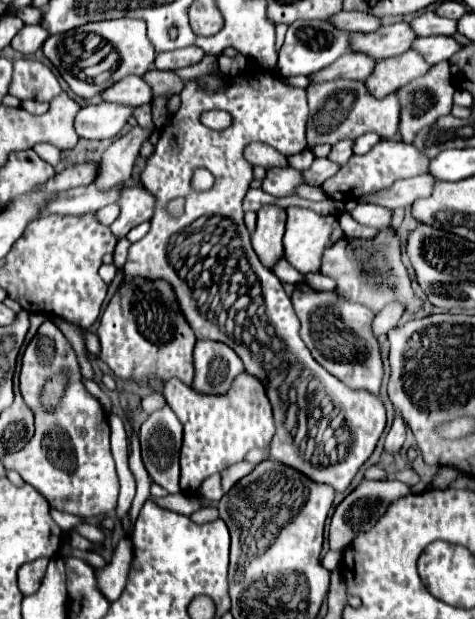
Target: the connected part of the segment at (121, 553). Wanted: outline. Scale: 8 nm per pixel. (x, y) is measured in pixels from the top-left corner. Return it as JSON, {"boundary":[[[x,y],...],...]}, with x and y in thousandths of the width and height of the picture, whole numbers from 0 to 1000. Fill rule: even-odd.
{"boundary":[[[253,871],[236,906],[219,919],[202,919],[206,948],[223,964],[232,964],[232,971],[244,971],[257,961],[274,929],[278,903],[282,897],[278,897],[274,871]]]}

